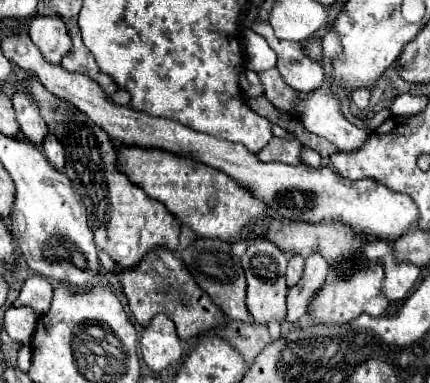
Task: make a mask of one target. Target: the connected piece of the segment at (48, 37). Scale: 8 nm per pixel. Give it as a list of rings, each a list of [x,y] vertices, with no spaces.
[[[32,17],[28,27],[30,39],[42,51],[46,61],[60,63],[60,59],[70,51],[72,39],[60,17]]]

